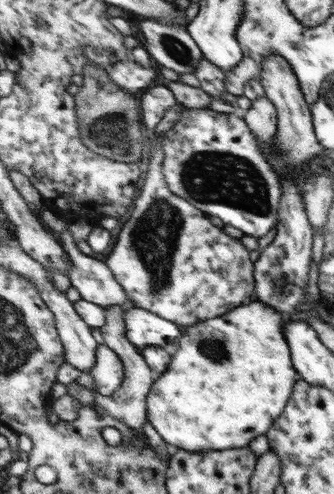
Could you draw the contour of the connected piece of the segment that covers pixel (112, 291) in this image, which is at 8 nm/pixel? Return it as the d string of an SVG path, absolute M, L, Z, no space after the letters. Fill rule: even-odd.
M68 228L59 233L58 239L61 247L65 248L71 259L66 276L69 277L72 287L77 289L82 299L90 303L97 303L105 309L113 305L124 308L131 305L127 292L117 282L109 265L81 253Z

